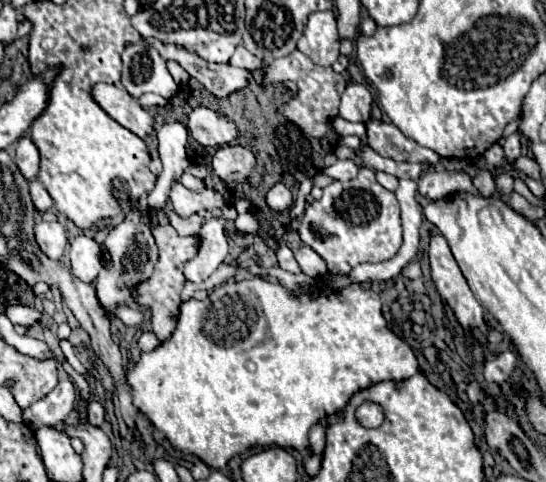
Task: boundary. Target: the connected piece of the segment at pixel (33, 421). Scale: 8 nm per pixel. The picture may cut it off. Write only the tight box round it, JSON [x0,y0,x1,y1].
[23,380,75,430]

